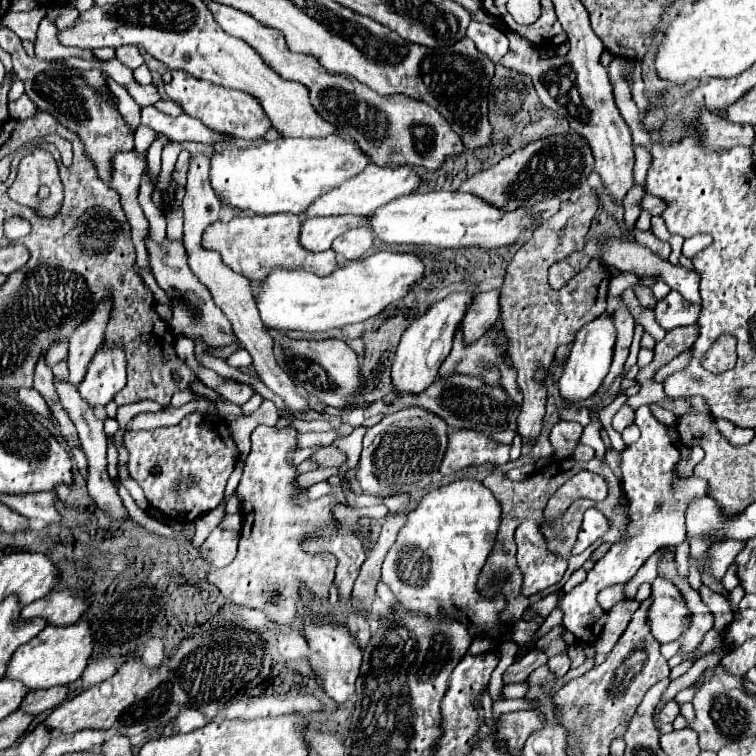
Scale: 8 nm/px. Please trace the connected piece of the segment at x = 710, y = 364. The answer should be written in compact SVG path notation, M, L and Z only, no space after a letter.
M722 334L712 348L702 356L702 366L715 374L726 372L736 364L736 338L732 334Z

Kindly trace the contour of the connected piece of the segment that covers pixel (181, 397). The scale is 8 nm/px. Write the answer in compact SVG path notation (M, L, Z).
M189 390L178 391L172 396L170 405L174 407L180 407L194 400L197 400L197 397L191 391Z

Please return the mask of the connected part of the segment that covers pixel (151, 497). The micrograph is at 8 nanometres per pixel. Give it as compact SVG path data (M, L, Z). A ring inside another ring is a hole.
M192 412L178 426L124 434L124 444L130 452L128 472L142 486L150 506L166 518L192 522L224 500L226 480L240 458L240 450L226 424L215 418L213 423L208 420L210 416Z

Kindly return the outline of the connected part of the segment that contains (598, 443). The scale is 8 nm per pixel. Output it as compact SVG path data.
M589 410L591 414L591 422L584 427L579 443L588 445L595 450L595 456L598 460L604 460L606 456L606 446L600 436L600 428L602 426L597 411Z

